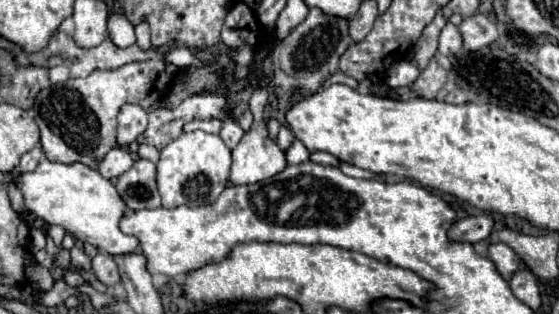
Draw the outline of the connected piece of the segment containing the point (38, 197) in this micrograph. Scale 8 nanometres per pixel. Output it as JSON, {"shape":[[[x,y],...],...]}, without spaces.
{"shape":[[[44,158],[34,172],[22,174],[20,180],[16,180],[16,186],[24,194],[28,212],[46,220],[48,224],[62,226],[68,234],[96,246],[100,252],[132,254],[138,250],[138,238],[128,236],[118,228],[120,220],[126,214],[126,202],[114,184],[108,178],[100,176],[98,170],[80,162],[60,164]]]}

